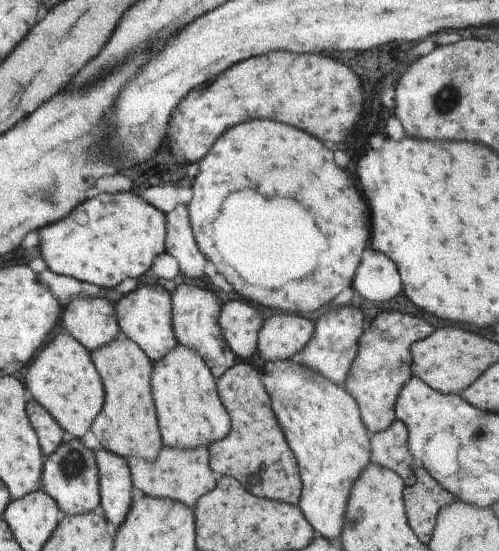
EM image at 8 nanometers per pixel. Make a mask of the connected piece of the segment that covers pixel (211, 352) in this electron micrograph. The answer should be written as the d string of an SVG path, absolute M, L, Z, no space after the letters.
M191 284L179 285L171 293L171 315L173 315L173 333L177 341L199 354L209 366L213 377L218 380L227 369L231 369L235 363L235 353L229 349L229 345L223 337L223 332L218 323L222 303L215 299L215 291L207 291Z

